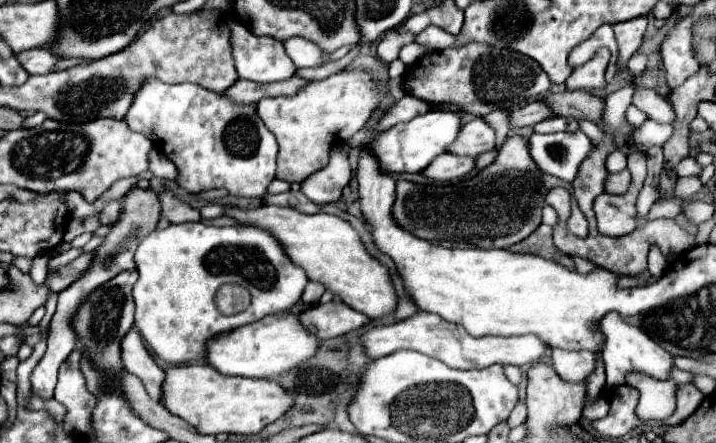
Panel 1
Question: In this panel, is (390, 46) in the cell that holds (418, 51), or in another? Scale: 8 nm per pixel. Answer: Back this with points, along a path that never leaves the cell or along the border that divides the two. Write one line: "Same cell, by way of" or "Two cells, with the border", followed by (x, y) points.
Two cells, with the border (398, 59), (401, 49), (404, 46), (412, 42), (415, 42)

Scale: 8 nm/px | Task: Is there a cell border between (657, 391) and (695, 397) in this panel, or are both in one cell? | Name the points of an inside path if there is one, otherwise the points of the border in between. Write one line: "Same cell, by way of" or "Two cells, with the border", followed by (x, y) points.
Two cells, with the border (657, 423), (659, 421), (667, 420), (671, 416), (671, 413), (675, 411), (675, 407), (677, 404), (676, 392), (679, 385)

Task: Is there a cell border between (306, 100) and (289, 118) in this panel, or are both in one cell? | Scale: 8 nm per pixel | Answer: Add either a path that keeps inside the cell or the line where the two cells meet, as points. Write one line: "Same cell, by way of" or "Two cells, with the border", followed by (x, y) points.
Same cell, by way of (297, 110)

